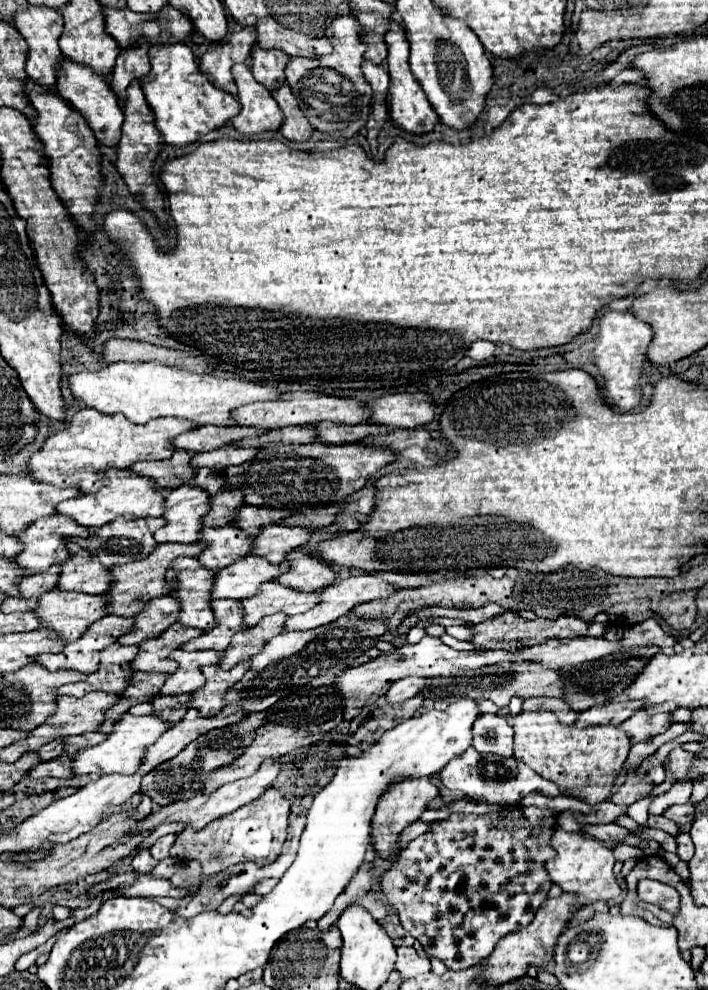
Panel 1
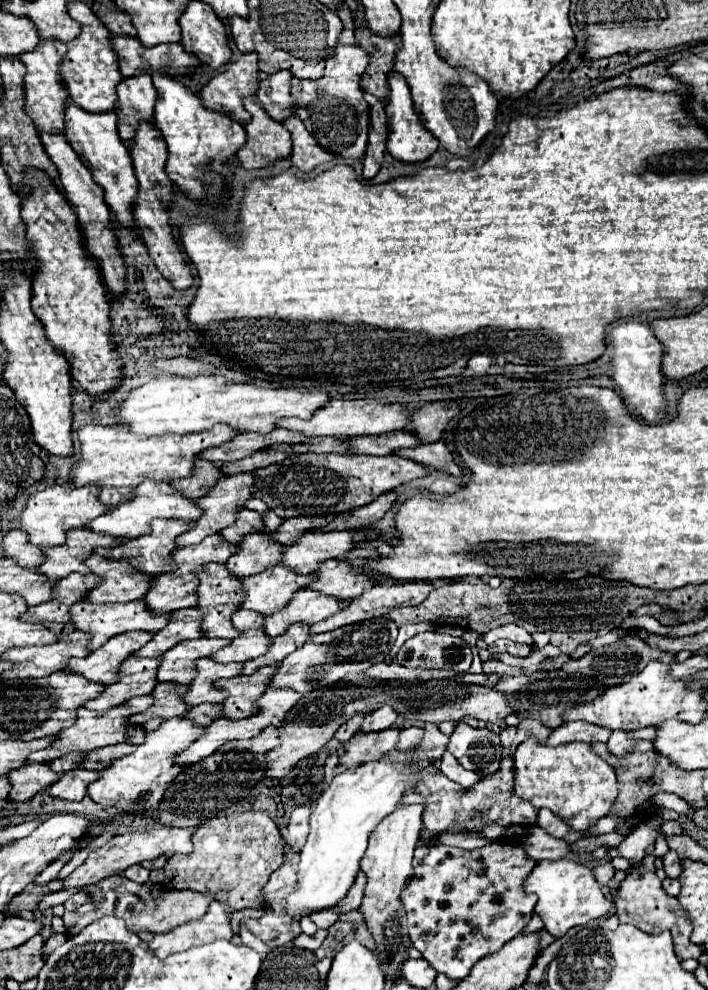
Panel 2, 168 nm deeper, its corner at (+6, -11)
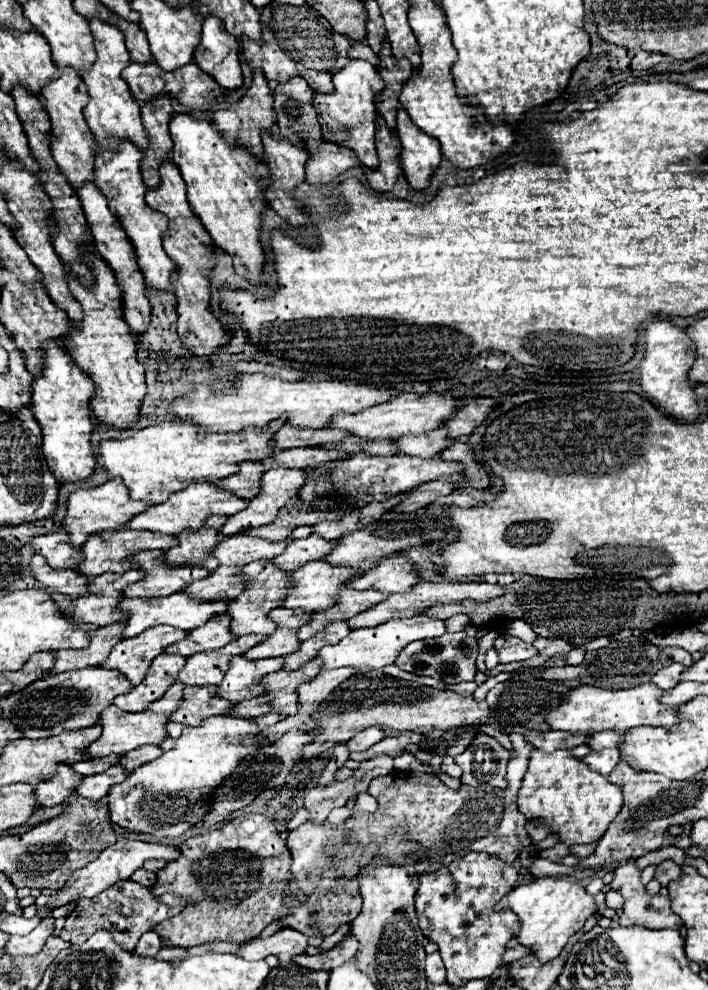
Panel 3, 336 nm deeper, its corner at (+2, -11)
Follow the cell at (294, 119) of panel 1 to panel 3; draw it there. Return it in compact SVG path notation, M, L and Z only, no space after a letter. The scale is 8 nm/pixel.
M323 141L319 153L309 157L307 161L307 183L311 185L333 183L341 173L353 167L361 167L353 151Z

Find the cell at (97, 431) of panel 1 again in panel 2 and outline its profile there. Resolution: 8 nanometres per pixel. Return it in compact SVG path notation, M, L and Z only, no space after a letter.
M85 425L77 431L79 445L81 445L81 457L71 467L67 483L71 485L99 485L99 501L105 505L117 505L131 497L131 491L135 485L139 485L143 479L155 479L155 481L171 481L189 477L193 469L193 461L197 455L207 449L221 445L237 435L235 429L227 425L213 425L209 431L201 433L185 433L185 435L157 435L157 437L145 437L145 435L133 435L125 427L103 427L103 425Z

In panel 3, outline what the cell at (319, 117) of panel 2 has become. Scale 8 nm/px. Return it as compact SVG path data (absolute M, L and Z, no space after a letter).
M351 59L345 69L333 75L333 83L335 83L333 95L315 95L313 99L313 107L323 129L323 139L353 149L365 167L377 169L379 159L375 151L375 97L385 87L381 75L371 63Z

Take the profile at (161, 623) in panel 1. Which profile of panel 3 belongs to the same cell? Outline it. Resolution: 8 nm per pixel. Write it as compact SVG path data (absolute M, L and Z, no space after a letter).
M217 615L209 619L203 627L189 631L187 639L173 643L167 647L167 653L181 653L181 655L195 655L201 651L211 651L211 649L221 649L229 641L235 641L233 633L229 633L229 615Z

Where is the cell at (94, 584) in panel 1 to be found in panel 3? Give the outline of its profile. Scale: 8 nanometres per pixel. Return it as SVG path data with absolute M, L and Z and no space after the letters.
M142 551L128 561L141 565L145 579L129 585L123 593L125 597L165 597L169 593L181 591L195 579L207 577L207 569L199 565L165 565L157 559L165 559L165 551Z

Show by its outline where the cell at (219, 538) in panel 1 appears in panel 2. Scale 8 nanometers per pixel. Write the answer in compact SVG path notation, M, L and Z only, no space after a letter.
M249 533L249 537L237 543L237 553L233 553L225 565L231 575L247 577L277 565L281 561L281 551L283 545L269 541L261 533Z

